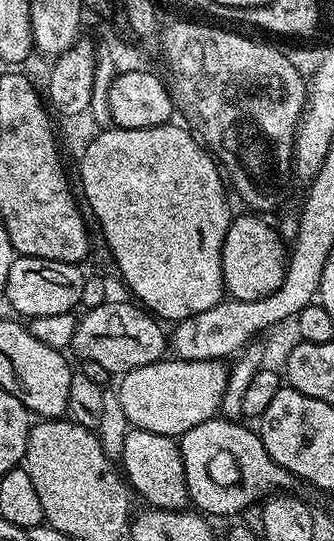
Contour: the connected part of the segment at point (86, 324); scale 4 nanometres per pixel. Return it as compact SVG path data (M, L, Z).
M109 299L102 303L102 307L87 310L83 314L85 317L81 316L77 320L71 352L84 357L85 362L98 363L98 367L102 367L110 375L123 375L131 369L146 367L161 360L170 345L165 326L147 309L128 301Z

